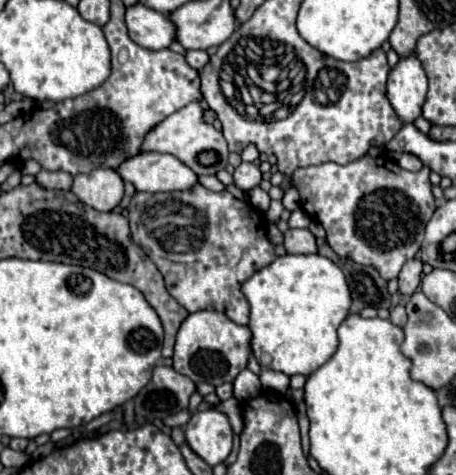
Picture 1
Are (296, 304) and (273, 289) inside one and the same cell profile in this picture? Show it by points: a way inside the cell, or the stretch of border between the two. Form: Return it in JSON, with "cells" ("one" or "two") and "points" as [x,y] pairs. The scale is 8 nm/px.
{"cells":"one","points":[[284,294]]}

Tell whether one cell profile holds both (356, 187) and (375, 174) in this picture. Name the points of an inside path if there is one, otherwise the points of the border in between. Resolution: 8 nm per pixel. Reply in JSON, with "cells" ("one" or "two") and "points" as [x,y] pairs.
{"cells":"one","points":[[363,168]]}

